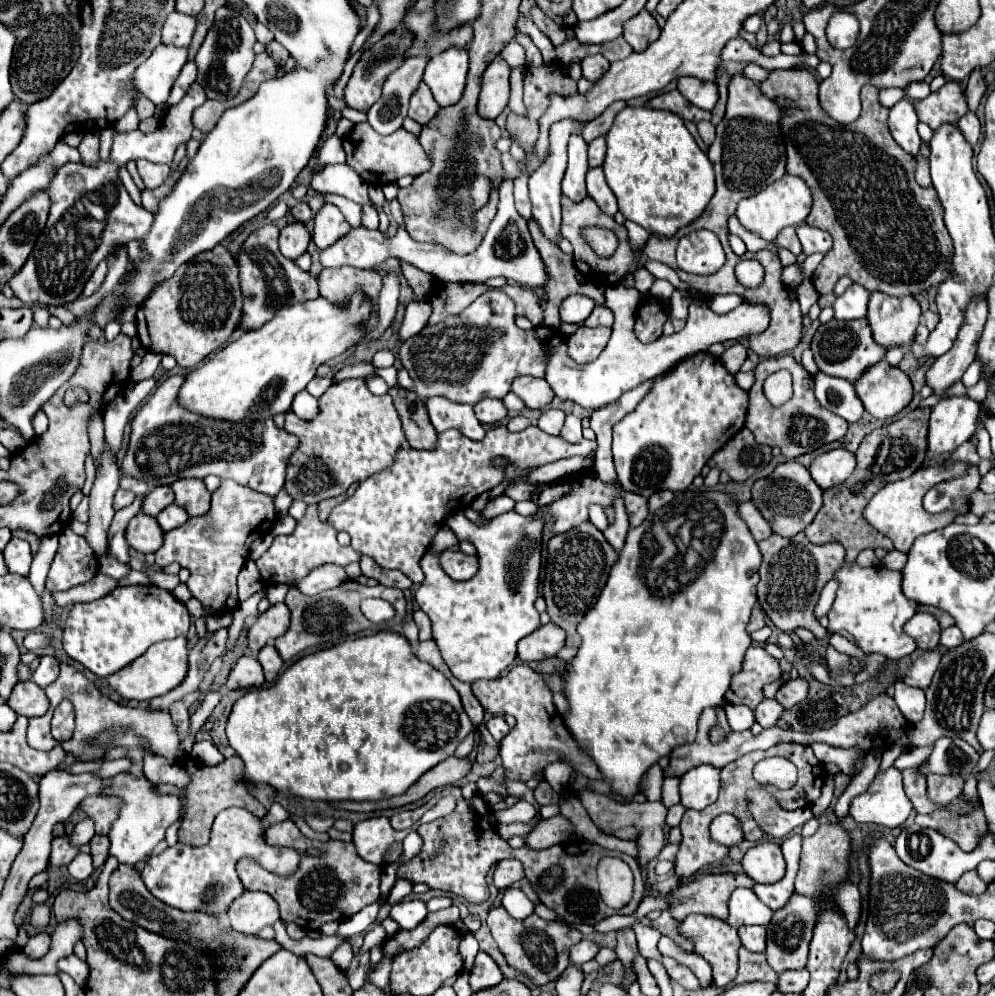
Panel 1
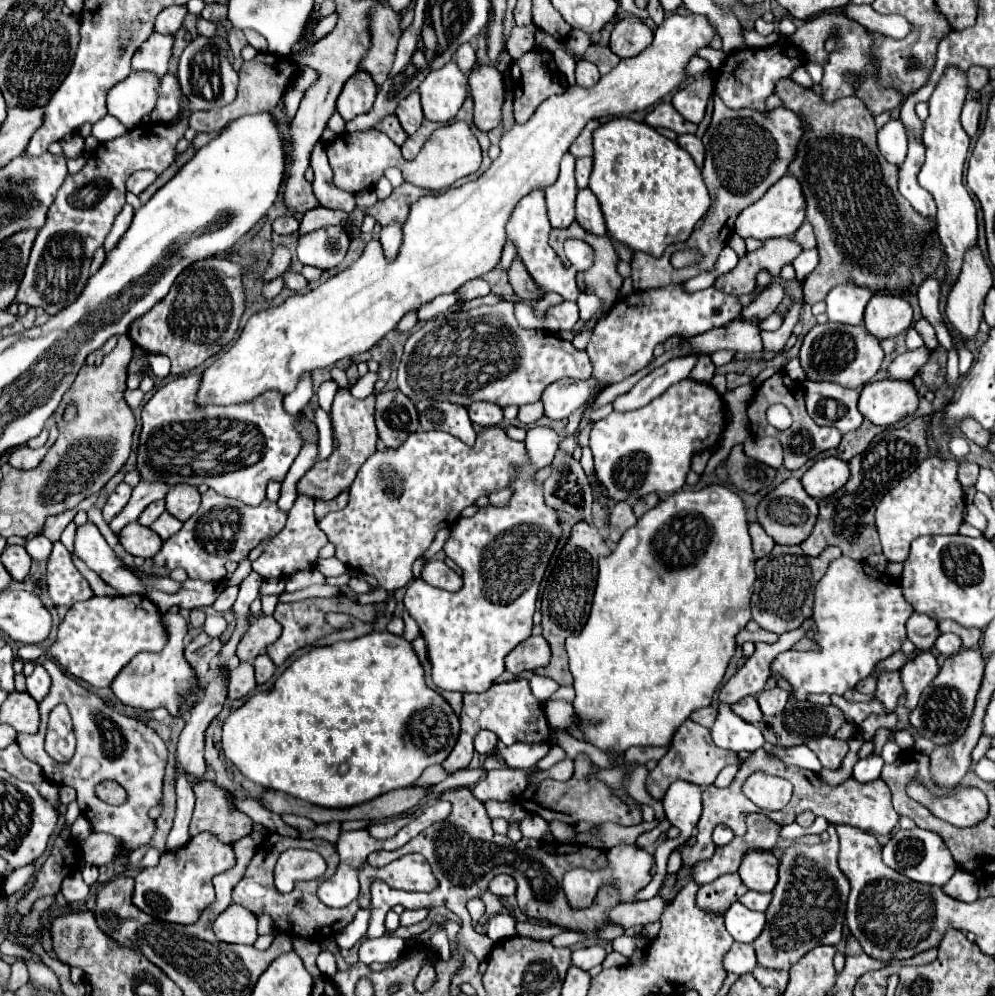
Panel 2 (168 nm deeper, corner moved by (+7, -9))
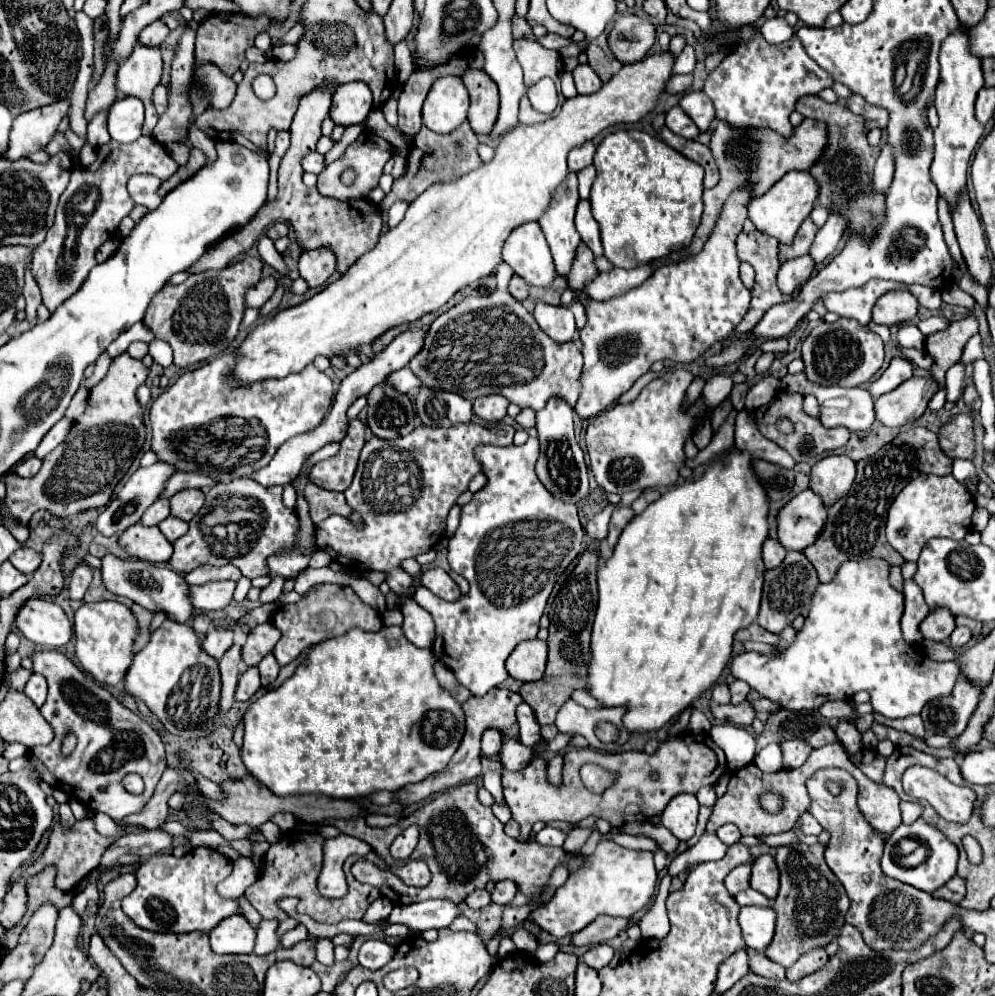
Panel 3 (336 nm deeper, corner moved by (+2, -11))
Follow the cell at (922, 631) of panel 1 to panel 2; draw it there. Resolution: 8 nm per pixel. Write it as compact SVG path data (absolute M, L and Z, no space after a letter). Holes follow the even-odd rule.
M913 614L907 622L907 638L915 644L917 650L929 650L939 636L937 622L927 614Z

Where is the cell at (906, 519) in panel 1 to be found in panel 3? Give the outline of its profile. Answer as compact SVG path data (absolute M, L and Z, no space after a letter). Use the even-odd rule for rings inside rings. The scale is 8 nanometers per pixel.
M922 474L914 478L910 484L904 486L904 490L896 496L888 510L886 520L886 538L890 546L906 560L916 562L922 546L936 536L962 540L966 532L970 530L970 516L974 512L976 504L972 494L960 482L948 474L948 476L934 476L934 474Z

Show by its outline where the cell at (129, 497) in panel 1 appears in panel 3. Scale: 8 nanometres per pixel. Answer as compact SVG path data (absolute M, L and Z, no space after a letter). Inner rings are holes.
M156 462L148 468L138 468L130 480L126 482L126 486L116 494L116 498L106 506L106 510L98 516L96 520L96 528L100 534L104 536L120 536L128 526L140 522L142 514L146 512L146 508L160 496L166 480L174 474L174 468L170 468L170 464L162 464L162 462Z

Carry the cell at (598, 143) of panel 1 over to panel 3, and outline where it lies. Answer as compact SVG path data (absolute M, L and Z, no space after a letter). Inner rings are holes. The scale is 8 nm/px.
M594 166L582 168L582 170L578 172L578 182L580 182L580 198L588 198L590 188L592 188L592 182L594 182L594 176L596 176L596 168L594 168Z

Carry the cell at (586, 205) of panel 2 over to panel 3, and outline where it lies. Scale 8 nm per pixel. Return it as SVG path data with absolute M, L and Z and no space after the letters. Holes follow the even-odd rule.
M580 200L576 210L576 230L580 232L582 240L588 244L588 248L594 252L594 256L602 256L602 240L600 240L600 228L598 222L592 216L592 208L588 200Z

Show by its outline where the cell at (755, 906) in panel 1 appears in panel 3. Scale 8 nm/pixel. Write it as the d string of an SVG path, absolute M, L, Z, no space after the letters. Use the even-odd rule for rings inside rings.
M744 906L738 914L738 924L746 946L756 952L764 952L774 936L774 920L776 916L772 908Z

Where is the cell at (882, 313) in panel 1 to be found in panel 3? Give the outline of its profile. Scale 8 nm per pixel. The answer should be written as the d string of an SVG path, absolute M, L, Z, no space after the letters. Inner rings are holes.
M892 290L872 310L872 320L884 326L896 326L916 316L918 302L908 290Z

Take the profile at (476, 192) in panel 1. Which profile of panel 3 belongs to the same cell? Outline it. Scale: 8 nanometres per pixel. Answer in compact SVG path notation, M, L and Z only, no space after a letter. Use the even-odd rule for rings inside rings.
M682 34L672 36L666 52L648 54L640 62L626 64L622 70L612 76L602 88L594 94L578 94L566 100L558 116L548 118L532 126L516 126L500 138L496 156L492 162L486 162L482 168L472 170L470 174L458 178L456 182L434 184L424 190L410 206L404 220L380 236L378 244L360 256L338 280L328 284L322 292L304 300L298 306L276 312L258 324L246 340L236 350L236 366L232 378L244 386L270 378L286 378L292 372L302 372L316 356L334 358L344 350L360 350L372 346L386 330L404 324L416 322L424 314L440 310L460 288L478 284L482 278L488 278L496 266L502 262L502 244L518 224L538 220L550 206L554 190L564 182L568 174L568 152L608 126L622 122L638 122L650 114L660 96L666 92L666 84L672 78L672 68L676 56L684 50L686 38Z

